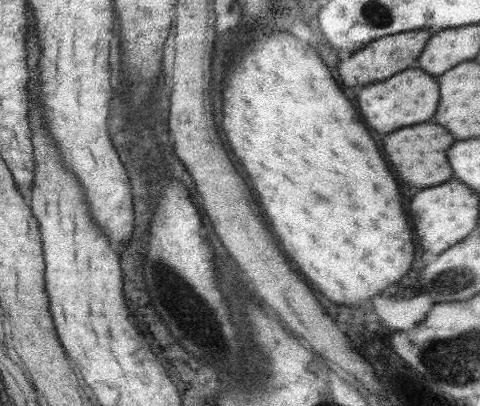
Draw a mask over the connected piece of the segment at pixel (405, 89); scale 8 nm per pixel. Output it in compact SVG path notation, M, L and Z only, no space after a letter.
M408 68L384 82L376 82L366 86L358 94L358 108L366 120L368 126L372 126L378 132L394 132L402 126L412 126L430 120L436 114L440 102L440 88L438 80L424 72L422 68Z

